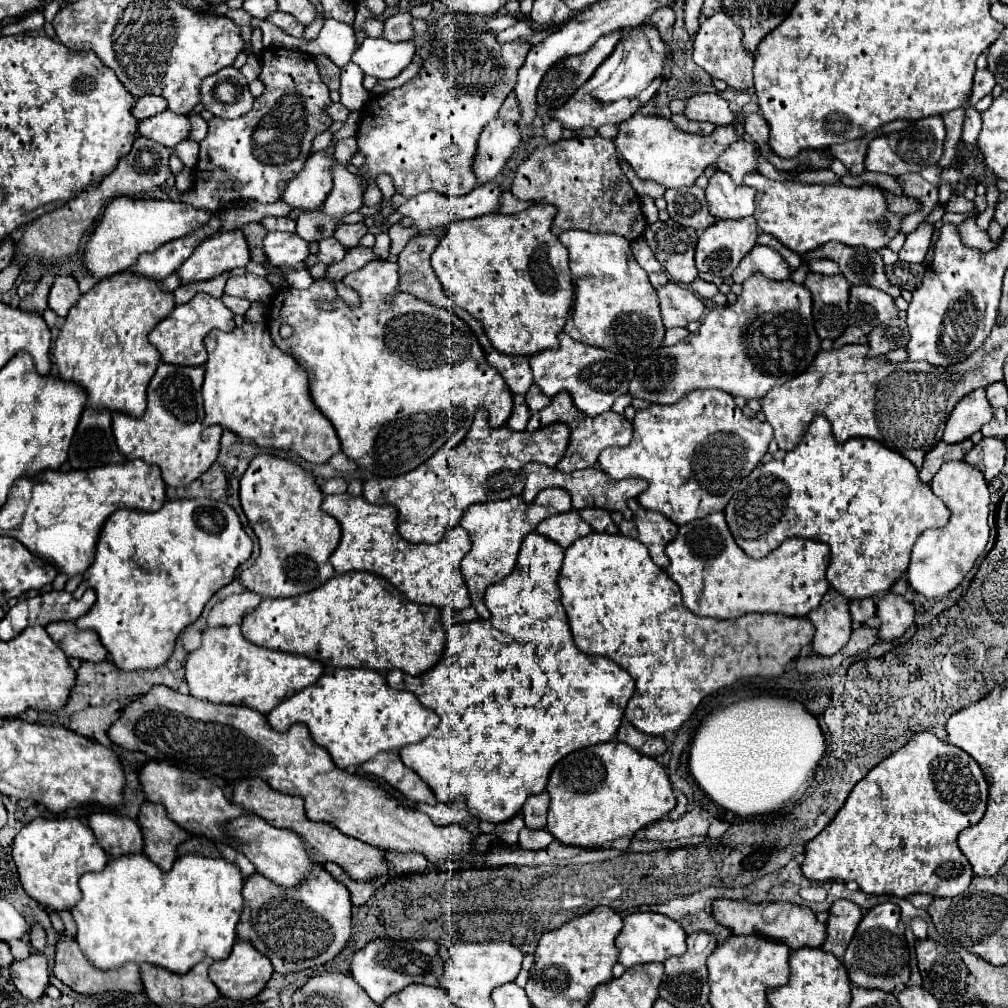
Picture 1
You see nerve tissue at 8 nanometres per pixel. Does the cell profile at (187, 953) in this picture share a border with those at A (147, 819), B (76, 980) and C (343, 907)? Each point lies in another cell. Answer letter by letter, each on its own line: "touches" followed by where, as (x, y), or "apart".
A: touches (158, 866)
B: touches (94, 965)
C: touches (241, 909)

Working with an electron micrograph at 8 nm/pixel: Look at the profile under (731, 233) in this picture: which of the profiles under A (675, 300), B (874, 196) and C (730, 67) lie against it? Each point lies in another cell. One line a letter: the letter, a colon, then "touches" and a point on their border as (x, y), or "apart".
A: apart
B: touches (756, 223)
C: apart

